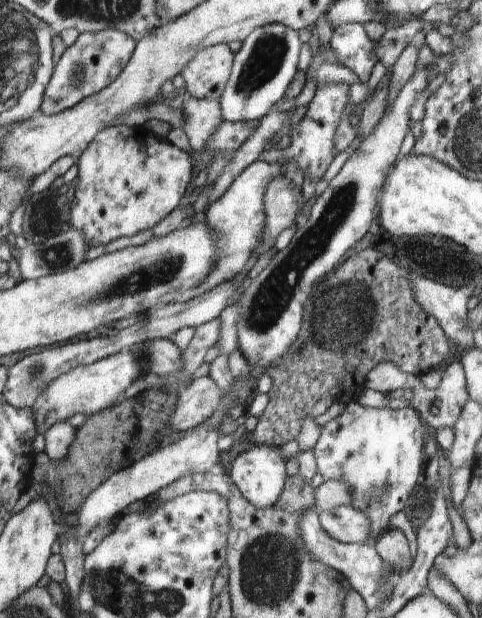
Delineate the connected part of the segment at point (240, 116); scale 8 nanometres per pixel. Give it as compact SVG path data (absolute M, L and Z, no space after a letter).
M272 22L254 28L242 40L241 48L233 53L230 75L218 100L222 118L235 122L261 119L280 106L279 100L298 71L301 45L297 31L284 24Z

